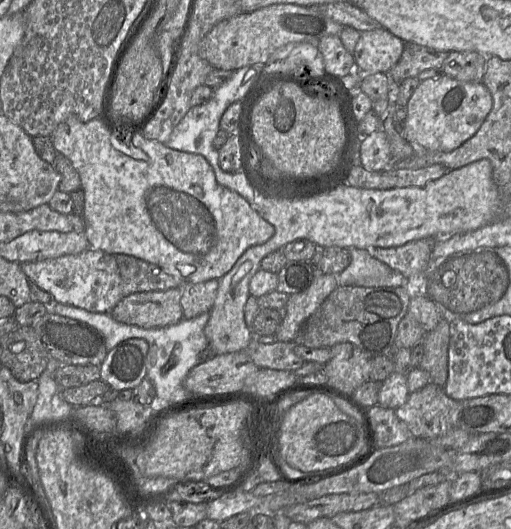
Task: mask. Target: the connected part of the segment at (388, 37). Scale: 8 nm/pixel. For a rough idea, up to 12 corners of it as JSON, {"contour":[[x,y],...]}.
{"contour":[[383,27],[362,31],[353,52],[362,74],[388,73],[404,44]]}

